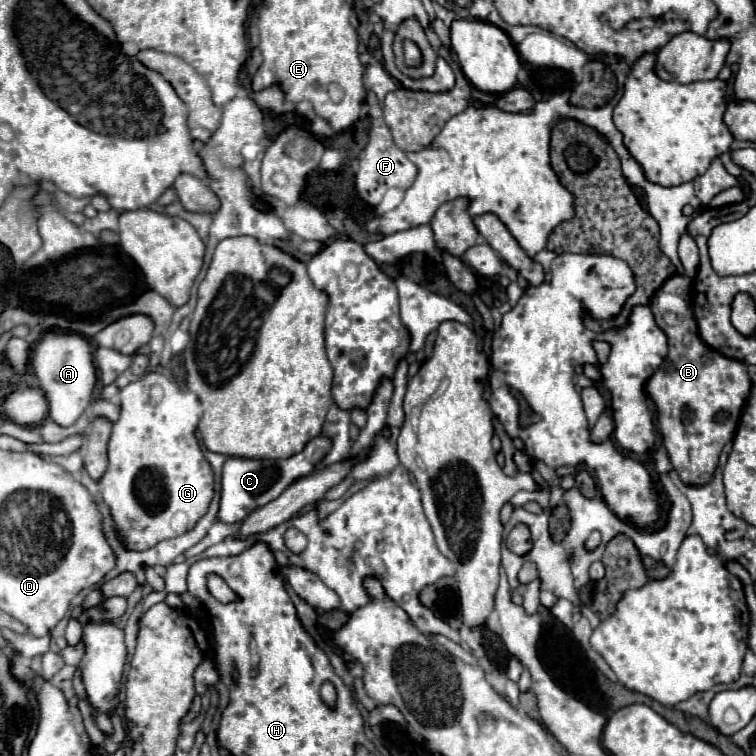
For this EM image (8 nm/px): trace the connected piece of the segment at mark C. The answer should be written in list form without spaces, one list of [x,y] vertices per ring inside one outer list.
[[[320,435],[312,441],[308,441],[308,445],[300,453],[292,455],[290,459],[252,461],[252,459],[242,459],[242,457],[230,457],[222,469],[222,493],[220,493],[218,519],[224,523],[240,523],[254,509],[274,501],[290,483],[294,483],[300,477],[310,475],[314,469],[314,453],[316,451],[326,453],[330,449],[330,445],[332,445],[330,439]]]

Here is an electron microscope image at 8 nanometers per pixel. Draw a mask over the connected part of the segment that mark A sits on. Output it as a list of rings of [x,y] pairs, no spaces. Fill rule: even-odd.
[[[48,331],[32,351],[30,369],[40,379],[40,387],[48,399],[48,419],[60,427],[70,427],[84,413],[92,401],[96,385],[96,369],[92,363],[90,345],[82,335],[74,333],[56,333]]]

